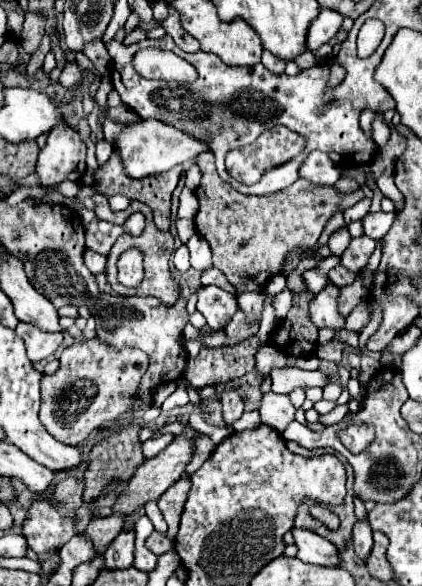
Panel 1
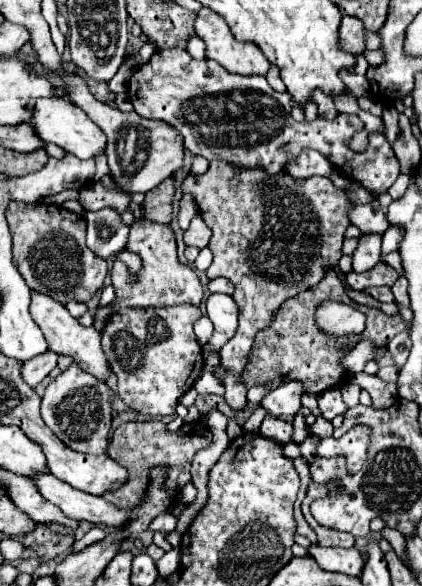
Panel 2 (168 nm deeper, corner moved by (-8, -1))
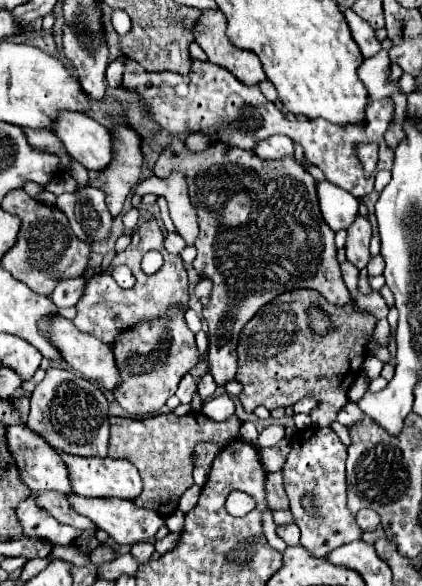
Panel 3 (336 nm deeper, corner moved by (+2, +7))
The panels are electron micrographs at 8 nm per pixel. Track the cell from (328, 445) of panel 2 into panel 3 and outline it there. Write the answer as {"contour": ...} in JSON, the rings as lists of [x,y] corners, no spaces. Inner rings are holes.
{"contour":[[[308,427],[294,433],[292,449],[284,465],[284,487],[290,499],[290,511],[296,519],[296,525],[302,531],[302,545],[316,557],[324,557],[334,547],[356,541],[362,535],[362,529],[356,525],[354,515],[346,507],[344,463],[346,463],[346,445],[330,427]],[[304,493],[316,495],[320,507],[320,519],[312,519],[312,515],[308,515],[302,509],[300,497]]]}

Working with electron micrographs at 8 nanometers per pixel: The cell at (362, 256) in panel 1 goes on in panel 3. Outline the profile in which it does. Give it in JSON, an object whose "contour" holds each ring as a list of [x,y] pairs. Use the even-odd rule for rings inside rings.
{"contour":[[[358,215],[356,221],[350,225],[346,239],[346,259],[358,269],[364,269],[370,261],[370,253],[368,253],[370,237],[372,237],[372,227],[368,219]]]}

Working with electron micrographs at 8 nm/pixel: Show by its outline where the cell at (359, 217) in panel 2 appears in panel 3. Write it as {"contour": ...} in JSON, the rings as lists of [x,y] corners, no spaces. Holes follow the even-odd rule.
{"contour":[[[318,181],[318,199],[322,217],[332,227],[332,231],[348,229],[358,217],[358,199],[330,181]]]}

